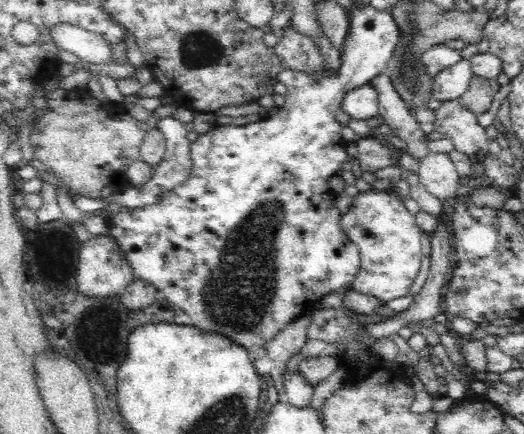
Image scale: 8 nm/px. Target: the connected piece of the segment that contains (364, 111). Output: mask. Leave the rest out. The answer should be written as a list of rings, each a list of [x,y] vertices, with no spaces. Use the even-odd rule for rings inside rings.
[[[371,84],[352,89],[345,94],[340,109],[353,119],[370,119],[378,114],[377,90]]]

